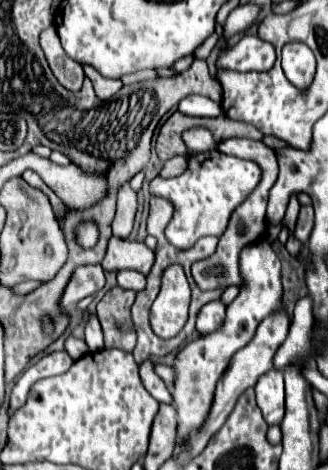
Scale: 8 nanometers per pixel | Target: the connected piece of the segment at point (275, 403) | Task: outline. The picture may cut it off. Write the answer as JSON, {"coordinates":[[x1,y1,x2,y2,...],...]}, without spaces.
{"coordinates":[[272,368,270,372,262,374,254,386,258,408,264,414,268,424,280,424,284,416,284,380,282,372]]}

